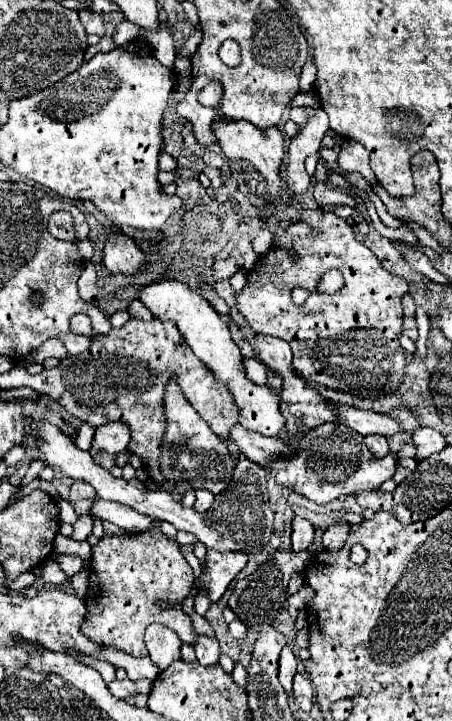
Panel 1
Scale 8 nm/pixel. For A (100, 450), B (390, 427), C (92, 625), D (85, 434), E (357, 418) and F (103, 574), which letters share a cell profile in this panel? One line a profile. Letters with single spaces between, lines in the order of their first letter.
A
B E
C F
D

